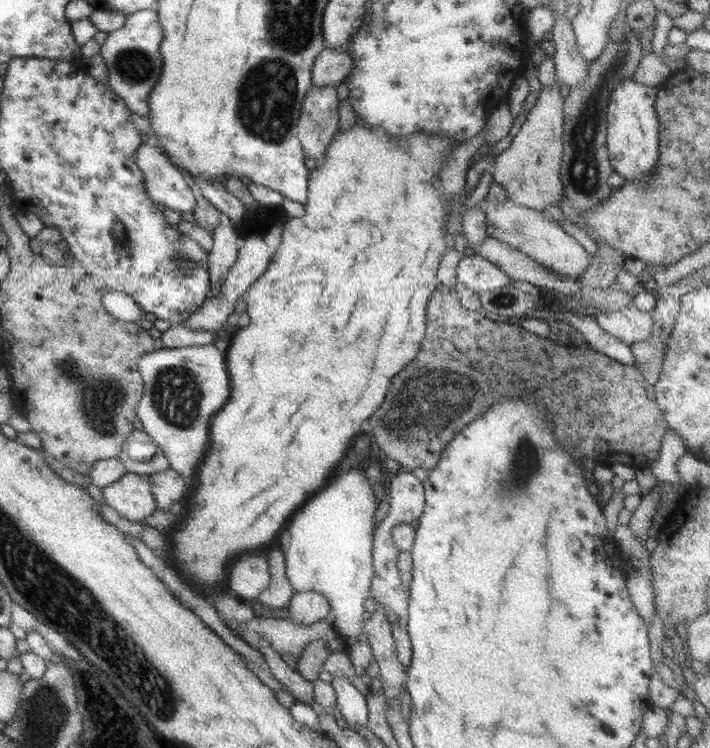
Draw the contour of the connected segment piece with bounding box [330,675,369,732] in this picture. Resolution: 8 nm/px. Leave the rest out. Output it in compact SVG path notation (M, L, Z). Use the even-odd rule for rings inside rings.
M331 675L330 683L335 690L337 708L347 720L349 728L357 732L368 720L366 694L361 693L344 675Z

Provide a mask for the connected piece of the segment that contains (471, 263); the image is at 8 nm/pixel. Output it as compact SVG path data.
M470 252L462 256L461 261L456 267L456 276L457 282L460 282L460 284L463 284L466 288L470 288L470 290L474 290L474 292L478 293L479 300L482 292L498 290L498 288L504 288L506 285L512 285L513 282L511 278L507 274L504 274L495 264Z

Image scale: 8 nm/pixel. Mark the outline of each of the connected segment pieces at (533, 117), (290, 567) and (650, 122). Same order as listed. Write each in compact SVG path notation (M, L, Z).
M555 82L540 91L536 104L526 117L520 132L513 138L511 145L501 154L492 166L491 179L498 182L512 202L529 209L546 212L548 206L556 206L565 197L561 181L563 159L563 131L565 99L560 95L561 84Z
M360 468L351 469L350 471L342 474L340 478L333 477L324 488L320 489L308 502L305 502L302 508L292 514L292 518L290 518L288 526L284 529L283 553L286 565L285 571L289 576L289 581L292 583L293 589L296 593L318 591L328 599L330 609L332 609L330 613L330 620L333 623L332 629L336 632L336 636L341 637L346 649L359 642L361 634L364 633L362 630L365 620L362 616L364 616L364 612L367 611L364 608L364 602L366 602L366 598L368 598L368 591L371 590L372 580L374 580L373 542L374 533L377 529L374 516L376 516L376 509L378 506L379 504L377 503L375 490L373 489L372 483L368 481L368 478L366 478L365 471Z
M633 78L620 81L613 91L610 91L607 110L607 148L610 164L626 181L647 181L654 170L659 155L660 123L655 109L658 87L646 86Z

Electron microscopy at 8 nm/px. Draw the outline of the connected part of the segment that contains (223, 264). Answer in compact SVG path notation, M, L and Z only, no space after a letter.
M232 224L216 227L212 230L212 236L213 248L209 252L210 294L219 294L223 278L238 258L241 238Z

